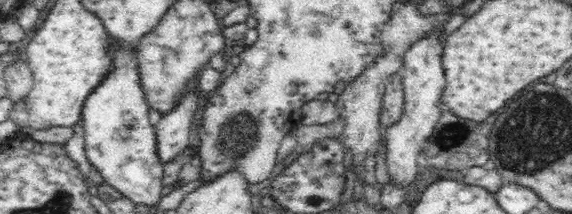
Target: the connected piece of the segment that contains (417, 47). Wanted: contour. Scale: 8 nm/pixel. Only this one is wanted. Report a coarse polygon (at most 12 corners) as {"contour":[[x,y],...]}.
{"contour":[[444,37],[404,54],[404,109],[383,129],[388,175],[414,181],[439,123]]}

